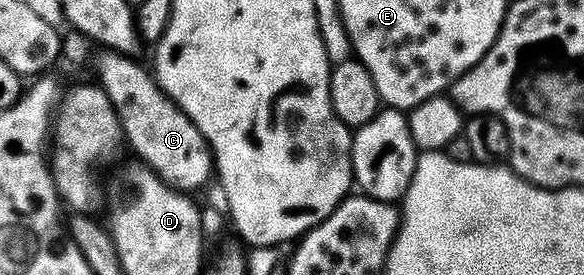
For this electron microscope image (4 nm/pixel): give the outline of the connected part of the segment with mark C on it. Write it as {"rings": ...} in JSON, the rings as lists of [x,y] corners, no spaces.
{"rings":[[[100,51],[95,80],[116,108],[123,140],[132,144],[133,151],[140,156],[137,158],[173,189],[193,191],[212,177],[211,150],[193,121],[160,90],[153,74],[132,60],[136,59],[123,53]]]}

